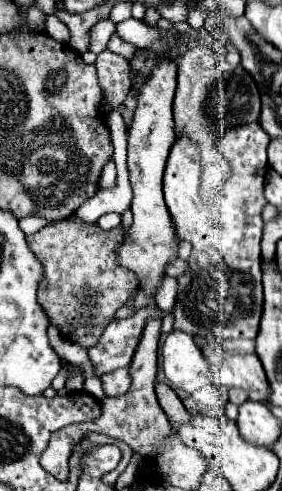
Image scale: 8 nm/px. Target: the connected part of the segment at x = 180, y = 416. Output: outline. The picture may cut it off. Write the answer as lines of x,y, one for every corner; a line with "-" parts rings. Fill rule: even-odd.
159,383
159,385
155,387
155,393
157,393
157,401
159,401
161,409
165,411
165,415
169,417
171,423
179,423
179,425
181,425
181,423
187,423
187,421
191,419
191,415
189,415
187,409
183,407
181,399
177,397
177,393
175,393
169,385

